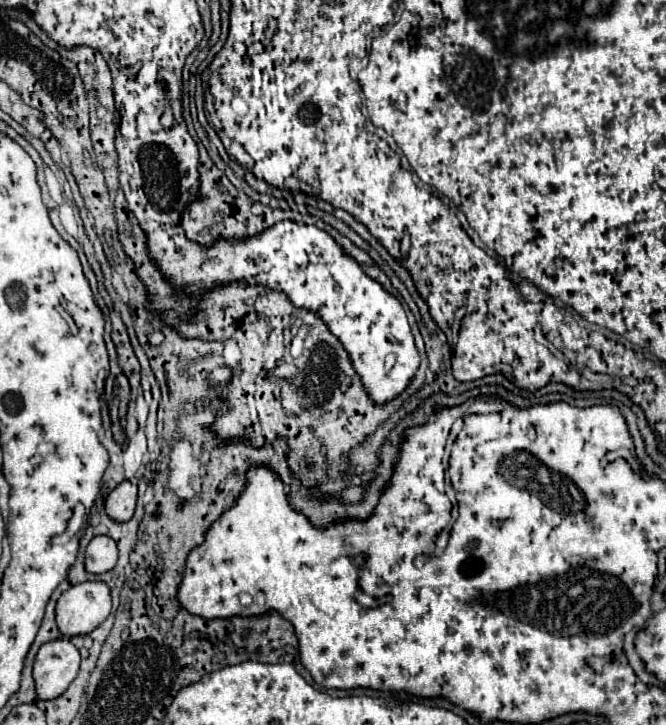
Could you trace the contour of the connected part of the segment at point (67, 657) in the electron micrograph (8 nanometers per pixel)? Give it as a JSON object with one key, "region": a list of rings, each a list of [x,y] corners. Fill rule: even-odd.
{"region":[[[69,639],[47,641],[39,647],[33,663],[35,691],[39,699],[59,697],[79,671],[79,651]]]}

